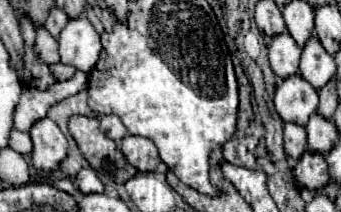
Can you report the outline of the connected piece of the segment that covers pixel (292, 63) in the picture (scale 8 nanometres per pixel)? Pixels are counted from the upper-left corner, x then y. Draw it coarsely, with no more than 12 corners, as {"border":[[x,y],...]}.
{"border":[[277,33],[269,41],[269,63],[275,75],[299,71],[301,47]]}

